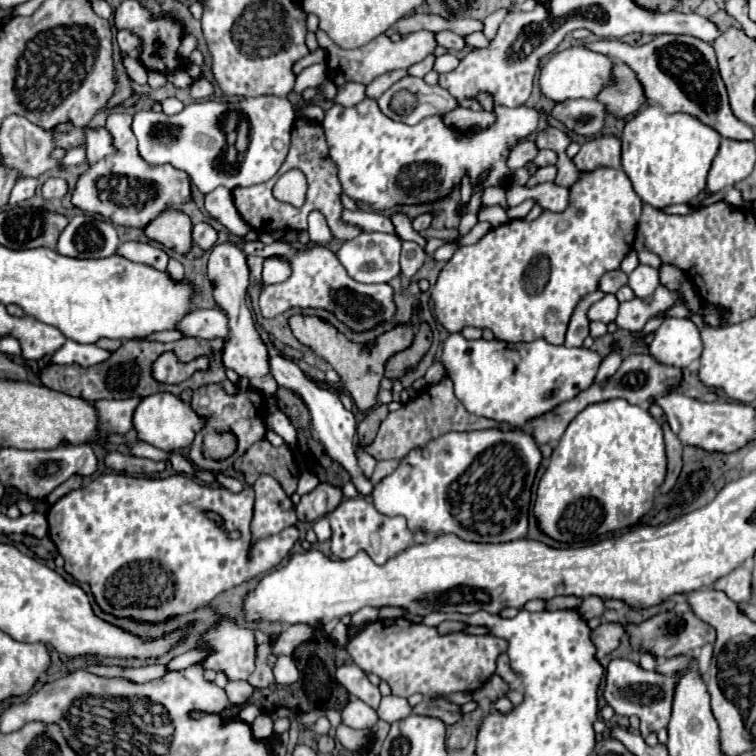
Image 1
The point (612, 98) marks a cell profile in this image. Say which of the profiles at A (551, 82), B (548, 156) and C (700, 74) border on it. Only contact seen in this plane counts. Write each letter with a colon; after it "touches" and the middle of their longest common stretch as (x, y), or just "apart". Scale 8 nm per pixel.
A: touches (608, 85)
B: apart
C: touches (635, 77)

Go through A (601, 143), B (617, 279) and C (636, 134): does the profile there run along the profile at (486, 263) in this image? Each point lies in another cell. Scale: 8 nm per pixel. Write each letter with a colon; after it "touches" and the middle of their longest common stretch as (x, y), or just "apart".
A: touches (602, 167)
B: touches (603, 274)
C: touches (632, 185)

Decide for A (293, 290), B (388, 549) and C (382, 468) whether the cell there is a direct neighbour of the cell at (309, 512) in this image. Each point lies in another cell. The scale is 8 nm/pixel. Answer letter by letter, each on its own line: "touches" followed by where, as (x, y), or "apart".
A: apart
B: touches (335, 508)
C: apart

